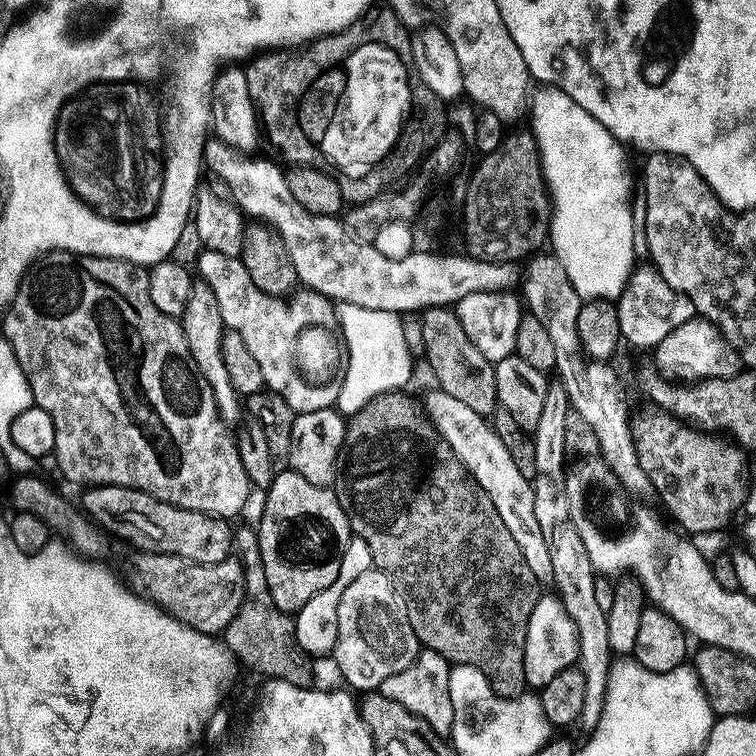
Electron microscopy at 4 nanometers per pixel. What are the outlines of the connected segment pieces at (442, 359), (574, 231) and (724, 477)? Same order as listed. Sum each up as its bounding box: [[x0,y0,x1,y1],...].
[[422,307,497,418],[530,86,638,298],[630,406,750,534]]

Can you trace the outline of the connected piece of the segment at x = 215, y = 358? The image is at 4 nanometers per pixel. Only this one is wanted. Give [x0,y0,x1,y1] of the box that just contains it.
[179,278,242,426]

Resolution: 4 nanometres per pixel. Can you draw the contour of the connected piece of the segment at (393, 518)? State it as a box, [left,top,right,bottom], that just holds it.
[335,390,542,696]

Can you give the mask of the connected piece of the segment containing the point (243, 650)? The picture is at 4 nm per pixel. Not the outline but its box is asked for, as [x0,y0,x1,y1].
[224,528,313,688]

